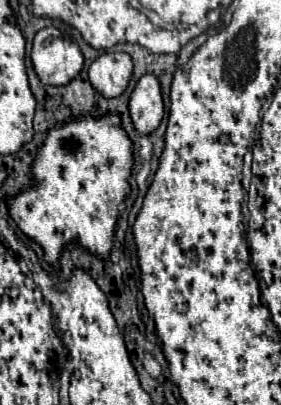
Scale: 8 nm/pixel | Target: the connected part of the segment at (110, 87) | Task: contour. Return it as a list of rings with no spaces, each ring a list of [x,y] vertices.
[[[105,52],[91,64],[89,80],[97,92],[101,92],[107,98],[113,98],[127,88],[131,72],[133,72],[133,60],[129,54]]]

